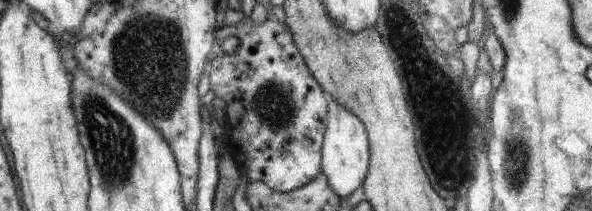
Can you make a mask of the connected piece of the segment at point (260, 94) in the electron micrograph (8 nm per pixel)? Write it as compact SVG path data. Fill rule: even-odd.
M275 17L267 18L262 24L256 24L252 18L243 18L236 26L226 26L214 33L218 40L224 40L229 36L237 36L240 39L240 44L236 49L235 54L227 54L223 52L219 56L213 59L208 68L208 73L210 75L210 97L217 97L225 103L225 114L226 114L226 124L228 125L228 139L226 140L225 149L231 154L241 171L241 176L246 177L249 182L259 181L260 183L265 183L271 190L288 193L293 189L301 188L308 182L311 182L322 169L321 159L322 159L322 146L323 146L323 135L326 129L327 120L327 96L324 91L322 91L321 85L314 79L311 74L304 58L300 55L297 45L295 44L293 33L288 29L285 22L279 22ZM310 138L310 144L304 144L304 139Z

